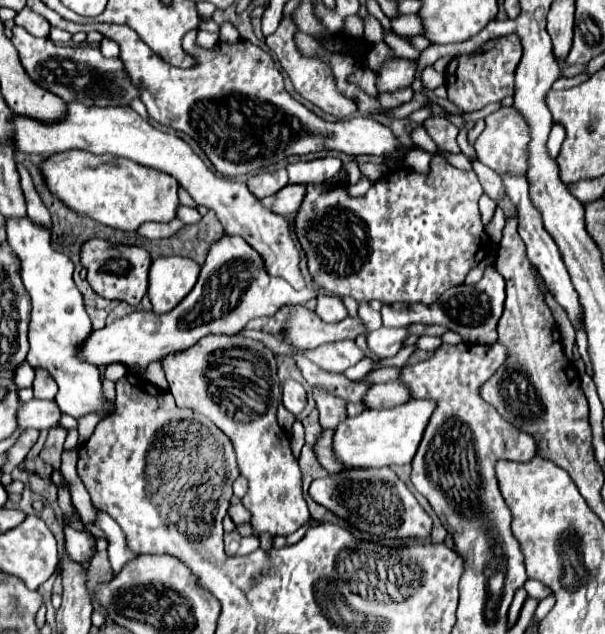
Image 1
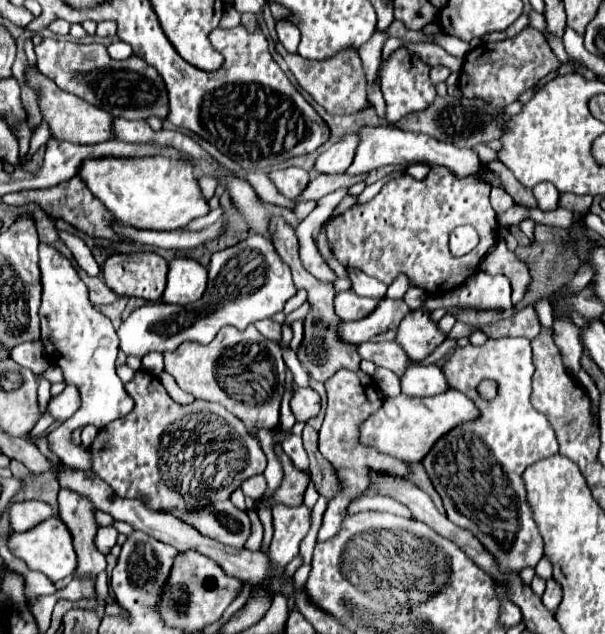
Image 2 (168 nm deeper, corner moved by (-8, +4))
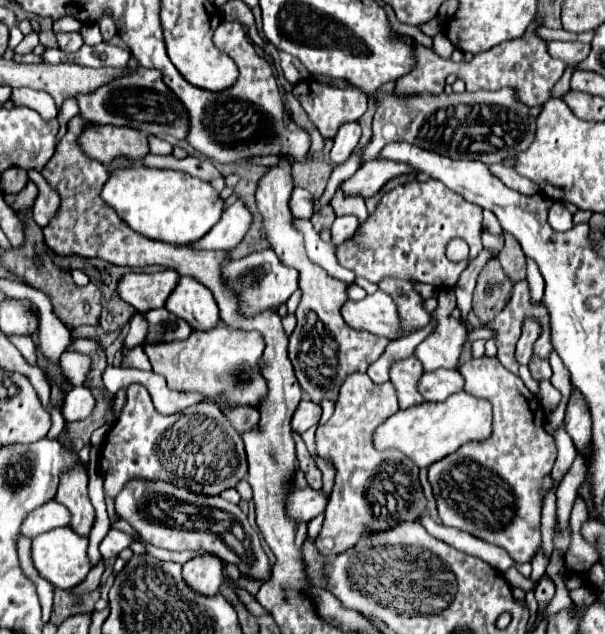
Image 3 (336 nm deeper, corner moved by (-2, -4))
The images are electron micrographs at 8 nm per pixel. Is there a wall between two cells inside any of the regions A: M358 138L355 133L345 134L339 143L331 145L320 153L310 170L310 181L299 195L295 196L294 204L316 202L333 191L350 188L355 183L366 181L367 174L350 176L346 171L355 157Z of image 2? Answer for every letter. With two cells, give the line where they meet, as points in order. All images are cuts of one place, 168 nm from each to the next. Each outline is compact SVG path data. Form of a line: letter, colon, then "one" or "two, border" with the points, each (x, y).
A: two, border (345, 173), (314, 173), (311, 175)

